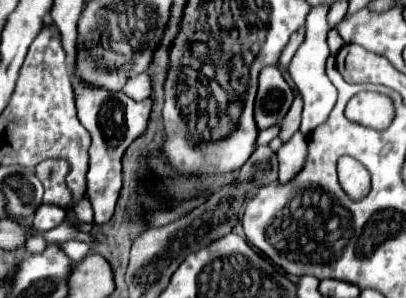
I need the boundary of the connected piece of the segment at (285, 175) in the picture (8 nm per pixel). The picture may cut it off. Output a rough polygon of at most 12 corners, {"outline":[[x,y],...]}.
{"outline":[[297,131],[277,151],[279,181],[297,175],[305,163],[307,139]]}

